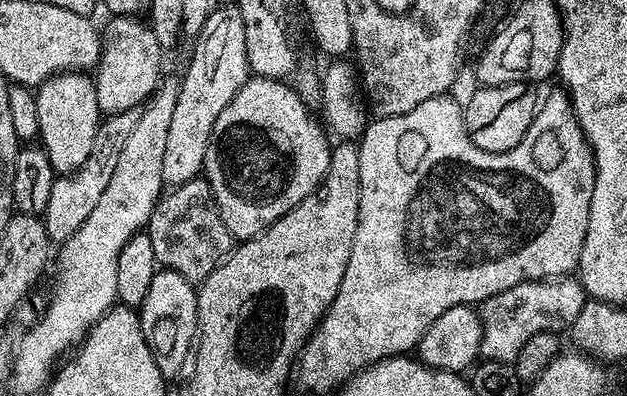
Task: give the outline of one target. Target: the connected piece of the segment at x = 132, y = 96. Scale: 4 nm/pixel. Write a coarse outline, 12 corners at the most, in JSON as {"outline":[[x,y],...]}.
{"outline":[[113,16],[95,67],[105,116],[138,109],[163,77],[148,21]]}

